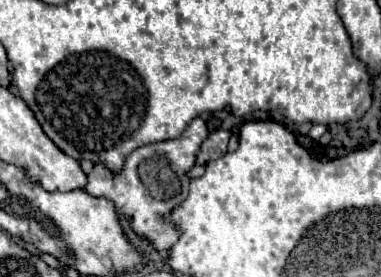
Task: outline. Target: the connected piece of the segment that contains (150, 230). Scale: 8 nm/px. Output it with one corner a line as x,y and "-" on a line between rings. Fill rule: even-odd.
194,118
186,130
174,140
162,140
154,144
146,144
136,148
124,160
122,170
114,172
108,170
104,164
94,164
92,172
88,174
86,192
92,196
106,196
116,204
118,214
126,216
132,224
132,230
138,236
152,240
156,250
172,248
178,238
180,230
170,220
170,214
186,200
188,196
188,170
196,164
196,156
200,152
202,142
208,136
208,128
202,118
-
172,168
172,172
170,172

